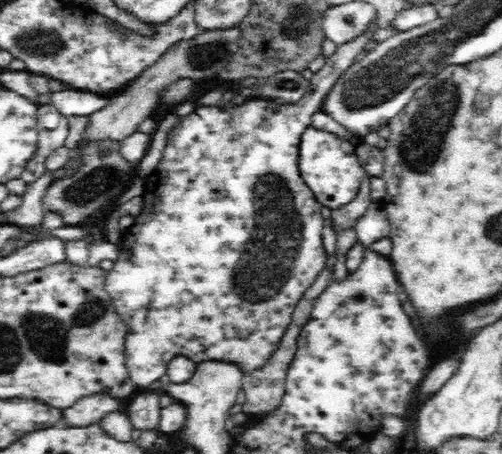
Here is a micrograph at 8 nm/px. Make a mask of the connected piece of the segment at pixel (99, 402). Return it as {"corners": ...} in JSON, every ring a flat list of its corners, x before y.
{"corners":[[92,395,80,399,72,407,61,410,60,421,66,427,90,427,98,424,102,415,120,409,120,403,116,399,103,397,103,395]]}

